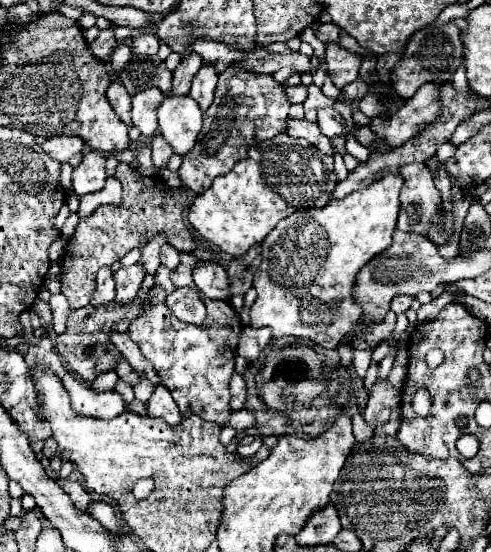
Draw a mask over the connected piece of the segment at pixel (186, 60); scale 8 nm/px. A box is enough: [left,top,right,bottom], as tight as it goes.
[173,53,203,95]

